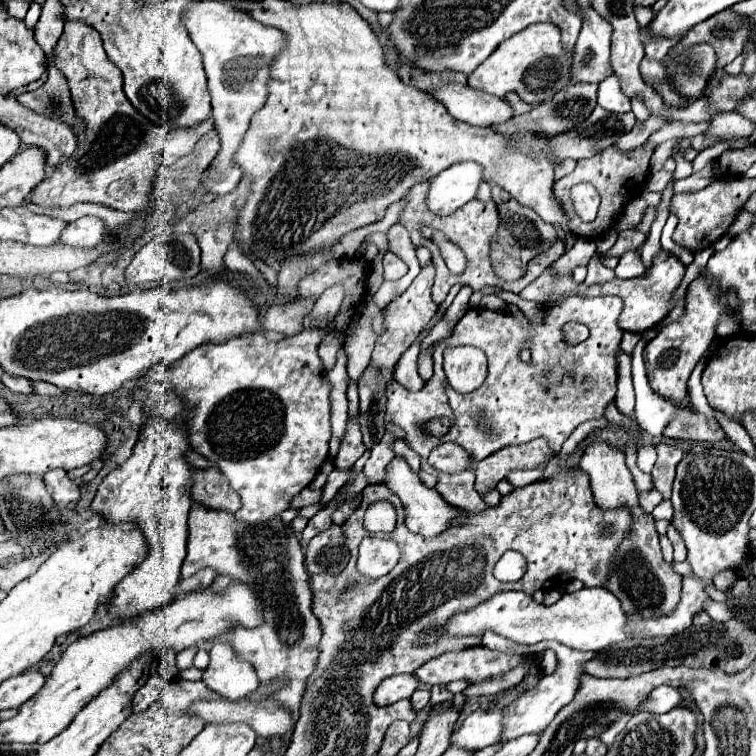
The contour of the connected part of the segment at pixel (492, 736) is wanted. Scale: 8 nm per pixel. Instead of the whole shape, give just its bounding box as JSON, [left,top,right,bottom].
[450,707,502,751]

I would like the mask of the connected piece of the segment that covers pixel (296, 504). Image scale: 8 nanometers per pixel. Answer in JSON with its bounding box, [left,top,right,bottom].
[292,487,322,509]

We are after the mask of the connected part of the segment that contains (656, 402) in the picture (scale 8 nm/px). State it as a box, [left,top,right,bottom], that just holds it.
[631,338,674,437]

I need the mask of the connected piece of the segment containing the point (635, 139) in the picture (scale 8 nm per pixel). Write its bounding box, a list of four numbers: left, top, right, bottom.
[616,117,664,153]

